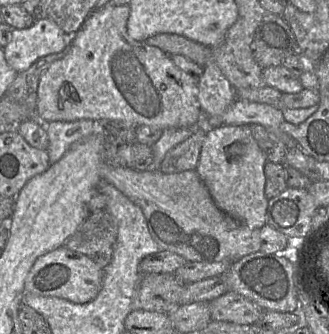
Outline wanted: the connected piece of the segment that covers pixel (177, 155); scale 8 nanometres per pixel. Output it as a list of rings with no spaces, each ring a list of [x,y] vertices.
[[[205,125],[197,127],[190,137],[166,153],[159,169],[167,174],[195,170],[206,133]]]

